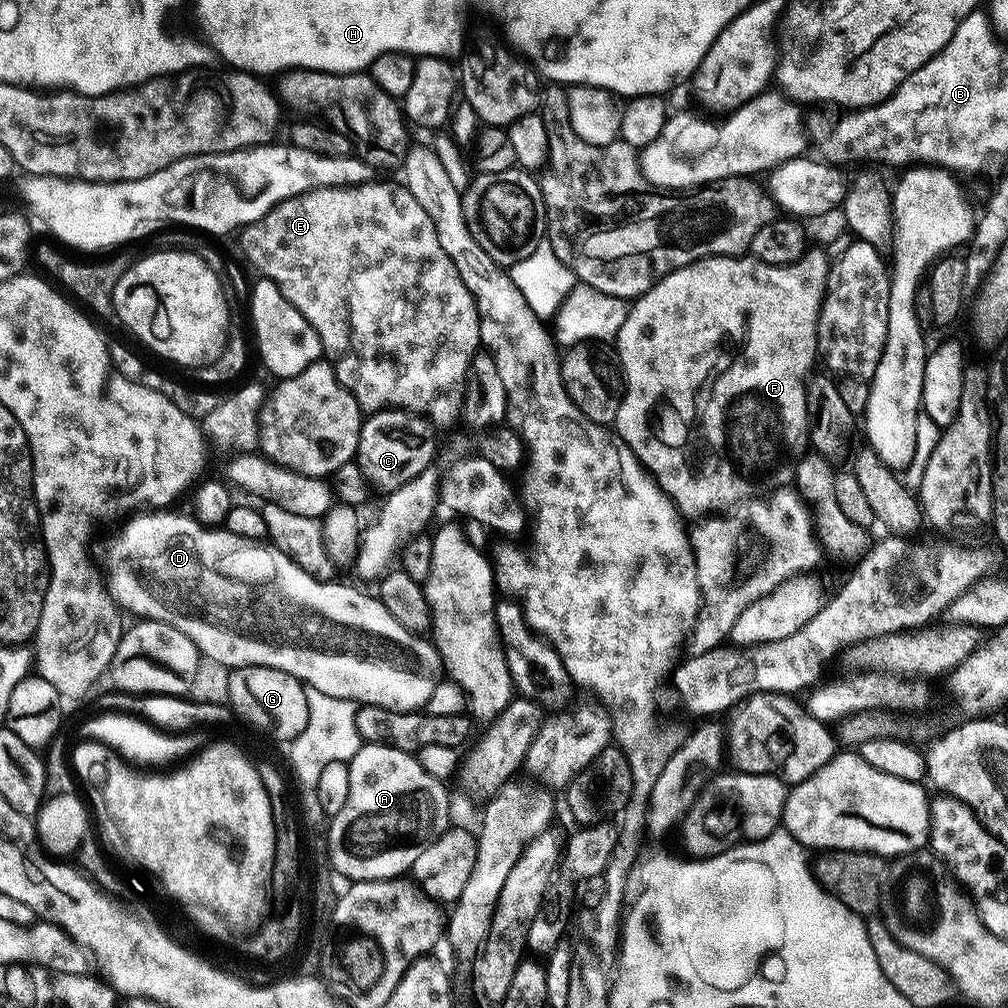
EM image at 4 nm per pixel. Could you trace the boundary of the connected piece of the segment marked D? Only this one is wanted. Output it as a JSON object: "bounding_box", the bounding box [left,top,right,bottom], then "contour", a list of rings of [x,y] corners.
{"bounding_box":[106,510,445,714],"contour":[[[148,510],[143,514],[135,515],[132,518],[134,520],[129,519],[127,521],[129,524],[117,534],[116,541],[113,542],[112,549],[108,552],[106,584],[112,593],[112,599],[125,613],[133,612],[136,618],[166,622],[170,626],[182,630],[182,634],[186,634],[186,638],[190,638],[190,642],[194,642],[194,646],[205,661],[213,660],[214,663],[221,664],[224,670],[245,668],[246,666],[270,666],[274,670],[282,670],[286,674],[298,678],[301,684],[309,688],[322,690],[322,694],[326,694],[330,698],[354,700],[360,706],[372,704],[376,708],[394,710],[398,714],[414,712],[427,705],[434,690],[441,684],[442,673],[445,671],[440,651],[437,650],[431,639],[406,630],[406,626],[402,626],[398,622],[398,618],[394,618],[394,614],[390,614],[390,610],[386,610],[379,595],[372,593],[371,596],[368,592],[359,592],[358,589],[351,588],[348,584],[318,581],[310,574],[306,574],[306,570],[302,570],[302,566],[295,564],[289,556],[282,554],[282,550],[273,548],[264,542],[247,540],[246,537],[234,534],[223,526],[205,528],[196,521],[195,515],[178,516],[174,513],[166,510]]]}

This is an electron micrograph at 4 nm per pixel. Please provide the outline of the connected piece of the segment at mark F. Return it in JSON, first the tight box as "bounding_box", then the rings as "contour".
{"bounding_box":[614,250,830,522],"contour":[[[809,250],[797,264],[782,266],[767,264],[751,254],[708,256],[666,274],[649,292],[643,292],[631,301],[628,317],[614,341],[616,352],[620,355],[618,364],[622,369],[622,395],[614,431],[656,479],[656,485],[676,503],[681,516],[689,521],[696,522],[713,514],[727,513],[753,498],[763,497],[763,492],[775,493],[795,481],[796,465],[810,448],[806,394],[808,381],[814,372],[812,363],[818,360],[816,331],[824,291],[828,285],[829,267],[830,261],[824,250]]]}

